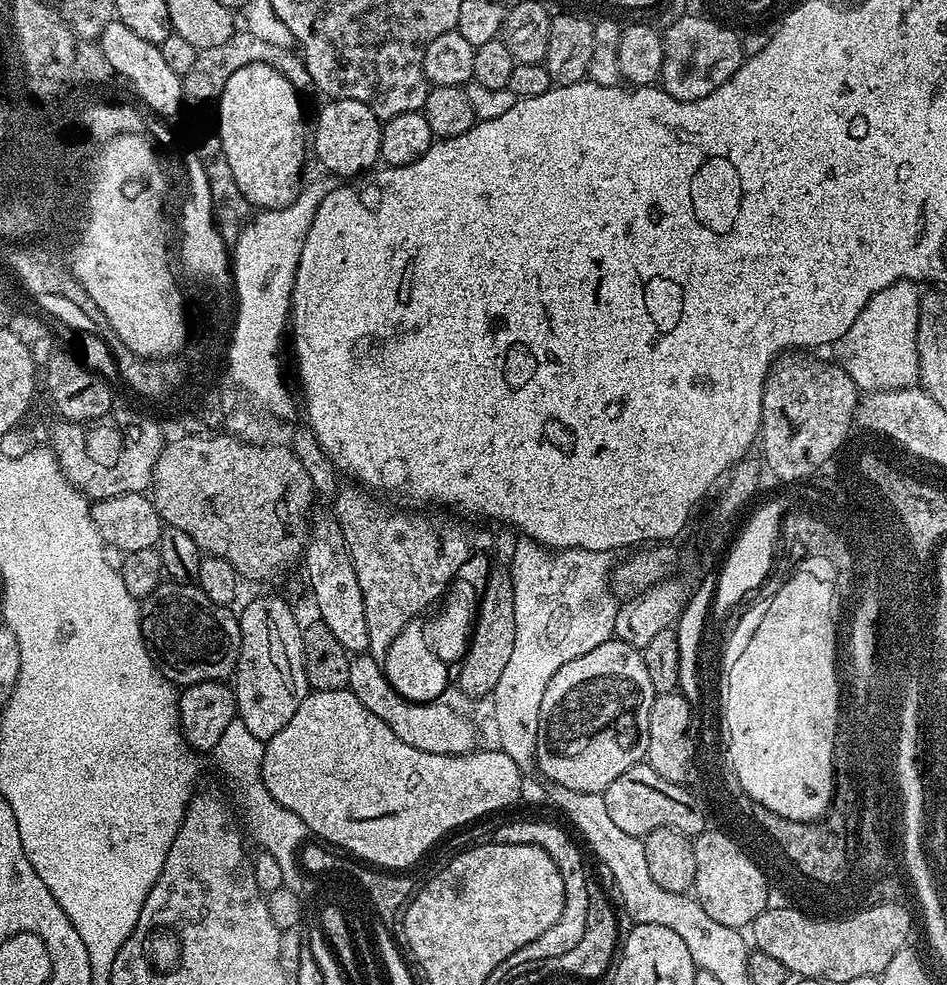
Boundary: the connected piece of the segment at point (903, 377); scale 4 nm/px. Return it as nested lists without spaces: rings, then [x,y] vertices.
[[[899,280],[870,298],[854,325],[840,342],[844,347],[844,367],[851,374],[857,389],[864,392],[911,387],[919,379],[918,323],[922,317],[919,285],[912,280]]]

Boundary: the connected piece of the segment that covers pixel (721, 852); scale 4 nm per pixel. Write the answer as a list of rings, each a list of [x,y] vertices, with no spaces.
[[[705,830],[695,837],[694,858],[698,862],[698,874],[696,875],[694,896],[695,899],[700,901],[700,905],[704,907],[706,914],[710,914],[710,918],[714,918],[714,922],[722,922],[722,926],[744,930],[751,925],[753,920],[762,915],[765,908],[769,907],[768,890],[770,891],[770,884],[764,878],[761,866],[752,861],[750,857],[742,854],[739,843],[728,832],[717,831]]]

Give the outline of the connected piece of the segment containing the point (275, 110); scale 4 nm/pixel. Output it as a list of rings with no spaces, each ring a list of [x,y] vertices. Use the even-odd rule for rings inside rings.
[[[250,64],[243,68],[235,70],[226,86],[221,90],[218,99],[218,107],[220,106],[220,127],[218,133],[221,138],[222,150],[224,151],[224,163],[227,171],[232,173],[234,180],[238,182],[238,188],[242,190],[247,200],[260,210],[266,208],[285,208],[287,204],[293,204],[297,196],[300,194],[302,187],[302,179],[300,180],[300,171],[304,168],[304,112],[300,109],[300,97],[297,88],[295,88],[286,77],[278,70],[272,69],[266,64]]]

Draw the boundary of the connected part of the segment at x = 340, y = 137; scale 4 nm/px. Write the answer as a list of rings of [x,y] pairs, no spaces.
[[[329,99],[327,103],[316,118],[314,144],[317,158],[334,175],[344,176],[340,178],[356,178],[375,169],[380,160],[382,122],[374,114],[372,107],[353,100]]]

